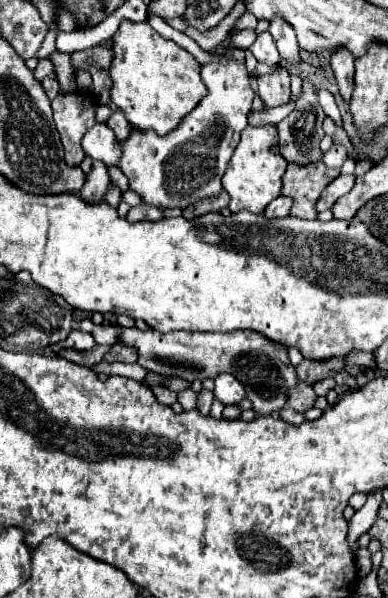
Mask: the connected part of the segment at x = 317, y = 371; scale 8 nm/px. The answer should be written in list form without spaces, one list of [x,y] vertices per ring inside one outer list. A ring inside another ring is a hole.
[[[334,358],[334,360],[302,360],[302,364],[296,368],[296,374],[300,380],[314,384],[318,380],[328,378],[334,370],[344,368],[344,360]]]

